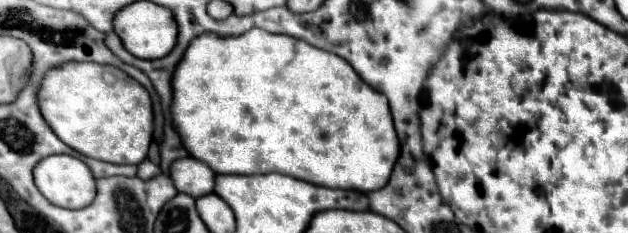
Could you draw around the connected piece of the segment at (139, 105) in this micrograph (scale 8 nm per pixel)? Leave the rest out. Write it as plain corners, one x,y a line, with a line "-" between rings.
62,63
44,73
38,87
38,107
56,137
78,153
106,161
138,165
152,141
152,101
146,89
112,65

